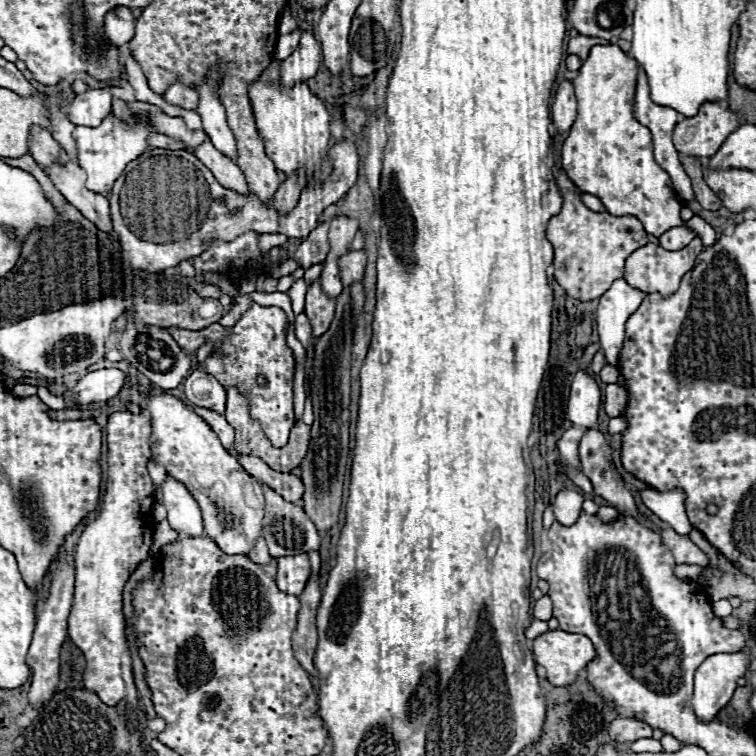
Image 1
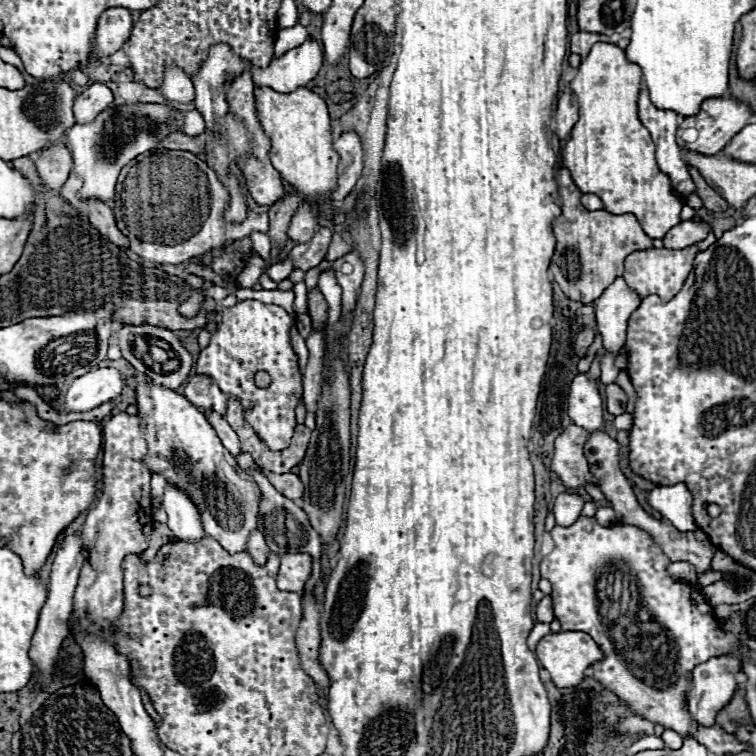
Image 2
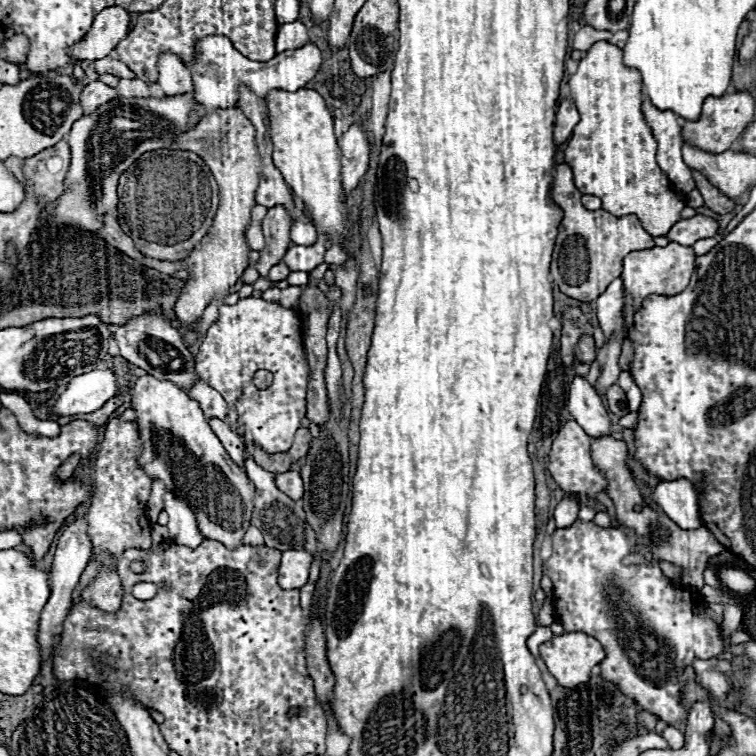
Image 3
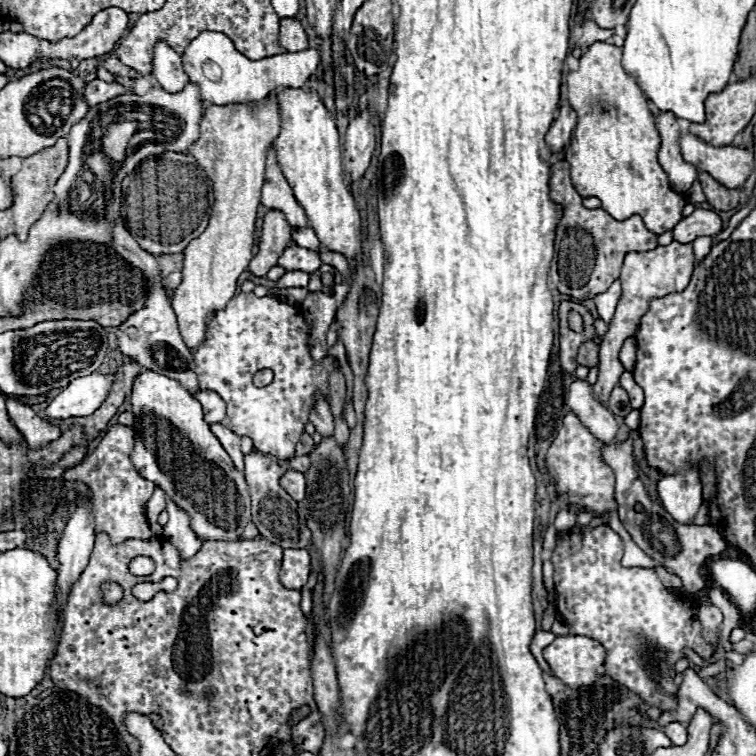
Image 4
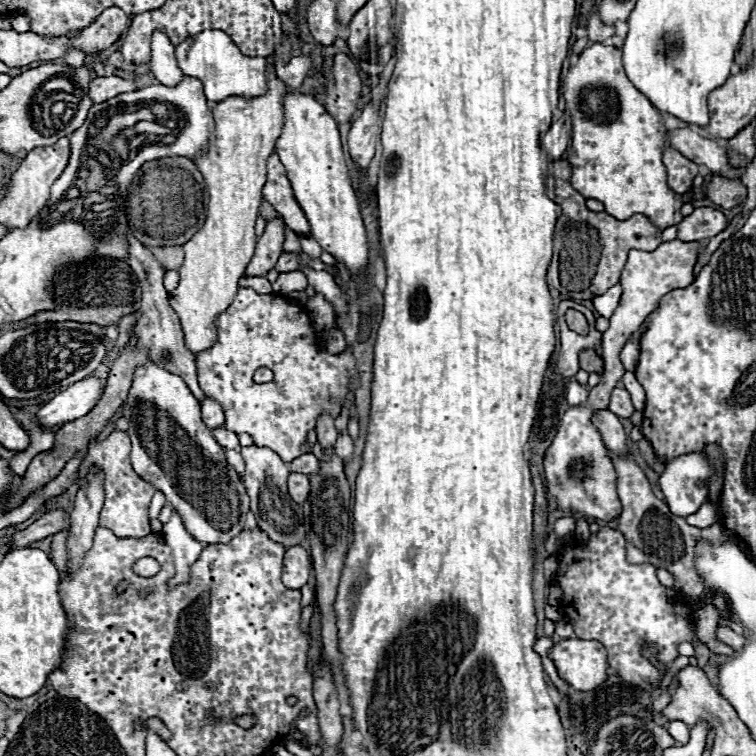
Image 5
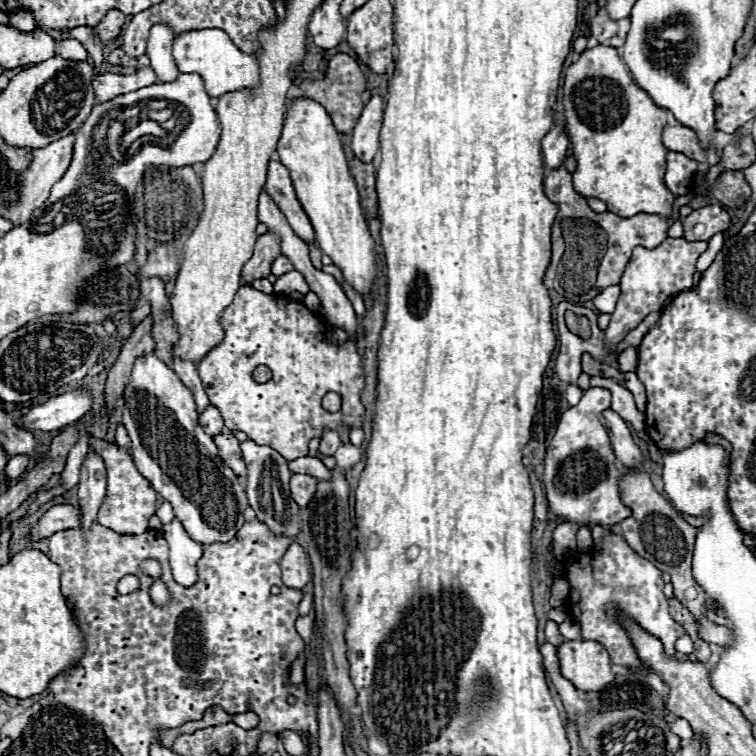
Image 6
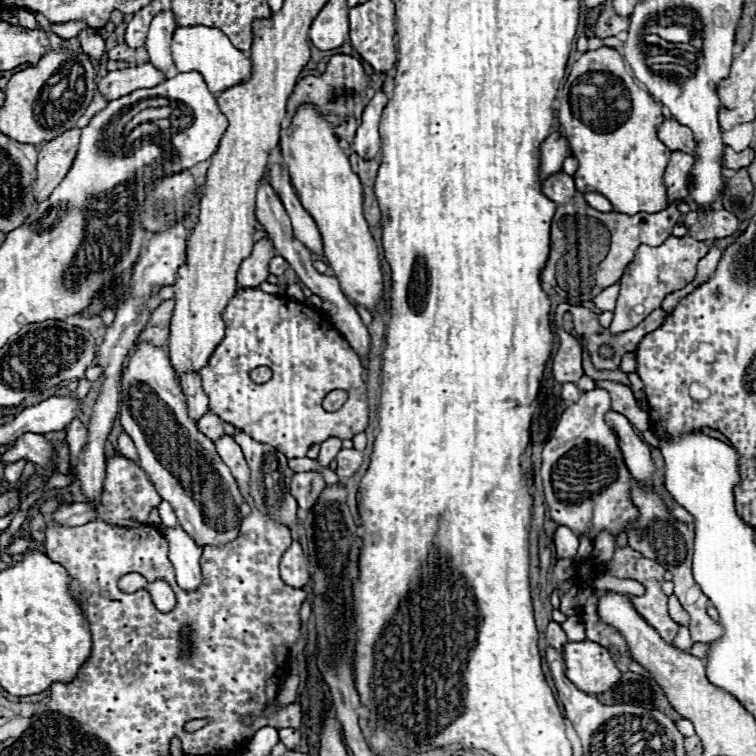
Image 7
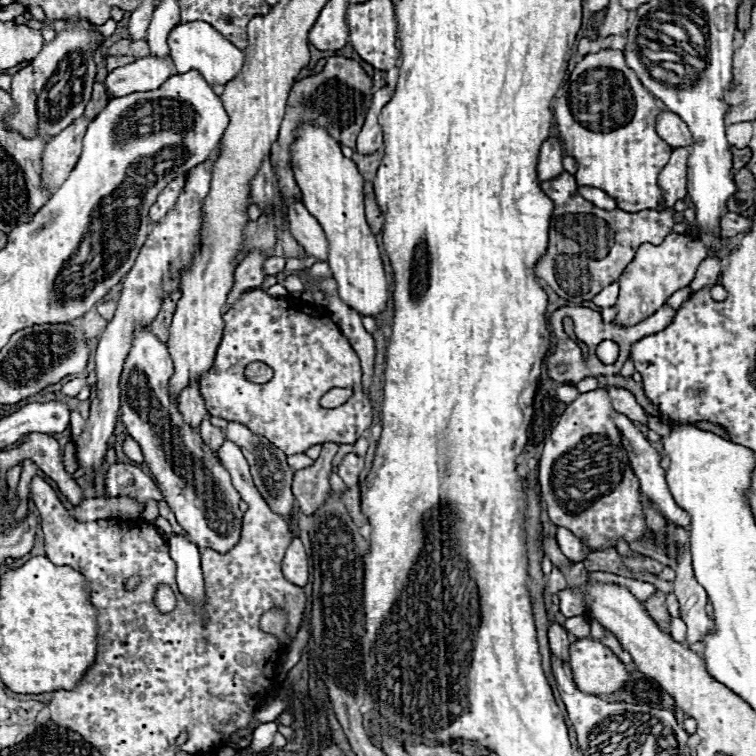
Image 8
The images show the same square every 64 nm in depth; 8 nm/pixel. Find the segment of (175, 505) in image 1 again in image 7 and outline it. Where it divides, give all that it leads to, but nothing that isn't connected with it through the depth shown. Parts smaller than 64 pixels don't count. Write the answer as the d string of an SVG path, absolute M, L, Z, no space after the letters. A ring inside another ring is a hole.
M180 526L168 528L166 538L170 542L170 562L176 572L176 582L182 590L192 592L202 584L200 574L202 546L198 546Z

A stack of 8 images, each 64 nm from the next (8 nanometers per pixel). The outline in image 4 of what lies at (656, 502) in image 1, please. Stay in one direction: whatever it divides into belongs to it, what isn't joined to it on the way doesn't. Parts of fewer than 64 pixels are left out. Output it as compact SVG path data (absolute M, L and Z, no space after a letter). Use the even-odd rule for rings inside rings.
M686 466L674 474L666 474L658 482L658 494L666 512L682 524L692 524L702 506L702 482L696 466Z

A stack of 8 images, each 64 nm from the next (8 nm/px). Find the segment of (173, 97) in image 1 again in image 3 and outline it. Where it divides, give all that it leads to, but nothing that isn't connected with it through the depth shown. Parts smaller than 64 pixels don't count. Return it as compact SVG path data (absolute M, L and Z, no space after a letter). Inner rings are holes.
M162 52L158 58L158 84L166 96L192 92L190 72L172 52Z

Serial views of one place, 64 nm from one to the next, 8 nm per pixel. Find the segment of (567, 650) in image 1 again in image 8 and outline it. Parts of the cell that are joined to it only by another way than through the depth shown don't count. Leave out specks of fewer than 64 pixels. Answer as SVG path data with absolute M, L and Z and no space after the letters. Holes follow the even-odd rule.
M592 638L570 644L570 666L576 686L592 696L618 692L630 678L626 664L608 646Z

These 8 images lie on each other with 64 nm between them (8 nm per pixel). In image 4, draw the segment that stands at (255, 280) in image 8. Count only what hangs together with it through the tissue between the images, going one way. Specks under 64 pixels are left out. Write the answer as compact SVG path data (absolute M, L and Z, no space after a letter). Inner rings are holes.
M278 210L266 212L264 228L262 228L260 244L258 244L258 254L252 258L248 270L258 278L266 276L266 272L272 266L276 266L278 258L286 250L286 246L290 242L290 234L292 234L292 228L286 222L282 212L278 212Z

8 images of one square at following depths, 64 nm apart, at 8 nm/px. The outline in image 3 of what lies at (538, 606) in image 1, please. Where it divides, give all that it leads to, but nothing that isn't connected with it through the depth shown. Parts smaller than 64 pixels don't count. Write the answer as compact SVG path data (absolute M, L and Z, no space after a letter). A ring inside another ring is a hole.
M546 598L544 606L542 606L542 610L540 610L538 622L540 622L540 624L546 624L546 626L550 626L554 620L556 620L556 616L554 616L554 606L552 606L550 598Z

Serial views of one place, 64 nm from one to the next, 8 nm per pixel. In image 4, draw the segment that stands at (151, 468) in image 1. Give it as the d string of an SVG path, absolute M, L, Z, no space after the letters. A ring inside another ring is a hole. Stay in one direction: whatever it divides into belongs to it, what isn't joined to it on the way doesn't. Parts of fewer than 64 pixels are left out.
M156 488L154 494L152 494L152 498L150 498L150 502L148 502L148 508L146 508L148 510L148 522L156 522L158 514L164 508L166 508L166 494L160 488Z

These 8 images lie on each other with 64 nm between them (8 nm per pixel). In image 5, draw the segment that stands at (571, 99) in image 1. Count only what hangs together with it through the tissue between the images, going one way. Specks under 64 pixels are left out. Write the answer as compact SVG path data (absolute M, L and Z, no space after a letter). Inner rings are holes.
M564 112L564 116L558 122L554 122L546 132L546 136L542 138L542 146L546 148L550 162L562 158L562 154L568 148L568 142L570 142L570 116L568 112Z

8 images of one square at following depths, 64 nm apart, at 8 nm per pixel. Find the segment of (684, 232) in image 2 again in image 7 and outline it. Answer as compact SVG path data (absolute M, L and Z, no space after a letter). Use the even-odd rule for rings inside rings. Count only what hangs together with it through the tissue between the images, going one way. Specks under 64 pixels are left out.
M692 210L684 216L684 224L688 228L688 236L696 240L726 238L740 228L740 220L726 210L712 210L706 214Z

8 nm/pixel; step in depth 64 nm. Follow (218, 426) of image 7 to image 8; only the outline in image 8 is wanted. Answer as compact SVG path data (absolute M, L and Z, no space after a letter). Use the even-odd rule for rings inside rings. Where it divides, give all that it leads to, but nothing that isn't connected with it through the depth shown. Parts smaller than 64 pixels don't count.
M206 418L206 420L202 422L202 426L200 426L200 436L202 436L202 442L204 442L212 452L218 452L218 444L222 444L222 440L224 440L222 430L216 428L216 426L212 426L212 424L208 422L208 418Z

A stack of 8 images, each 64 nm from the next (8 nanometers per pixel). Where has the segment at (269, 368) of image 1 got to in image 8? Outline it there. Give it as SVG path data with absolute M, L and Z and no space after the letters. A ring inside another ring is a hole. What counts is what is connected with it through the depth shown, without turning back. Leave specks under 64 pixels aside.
M250 290L250 292L246 292L246 294L238 300L238 304L236 304L234 308L230 308L230 310L224 314L224 324L226 324L226 326L224 326L224 336L222 336L222 342L220 342L220 346L218 346L214 364L212 364L212 368L210 368L210 370L202 376L202 380L200 380L200 394L202 394L202 398L204 398L204 402L206 402L206 408L208 408L208 412L210 412L212 416L220 416L220 418L224 418L224 420L236 420L236 422L246 424L252 432L268 438L274 446L278 446L280 450L284 450L288 456L290 456L290 454L302 454L302 452L306 452L310 446L314 446L314 444L324 444L324 442L354 444L360 436L364 436L364 432L366 432L366 430L370 428L370 424L372 424L372 406L370 406L368 396L362 392L362 384L360 384L360 378L362 378L360 360L358 360L356 352L352 350L350 342L346 340L346 336L344 336L344 334L340 332L340 328L330 320L330 314L328 314L324 308L306 306L306 304L302 306L300 302L296 302L296 300L292 300L292 298L272 298L272 296L268 296L264 290ZM256 360L266 362L266 364L274 370L274 376L272 376L270 382L266 382L266 384L254 384L254 382L248 382L248 380L244 378L244 368L246 368L250 362L256 362ZM330 388L352 388L354 394L352 394L352 398L350 398L346 404L338 406L336 410L324 410L324 408L318 404L318 400L320 400Z

